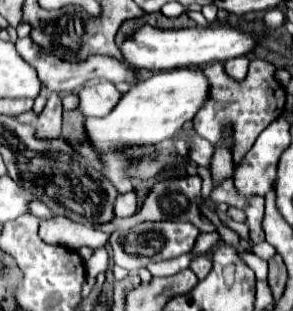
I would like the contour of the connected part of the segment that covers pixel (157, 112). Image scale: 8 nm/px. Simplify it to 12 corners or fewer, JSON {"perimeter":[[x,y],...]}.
{"perimeter":[[202,69],[130,87],[86,135],[120,193],[128,147],[172,139],[208,101]]}

